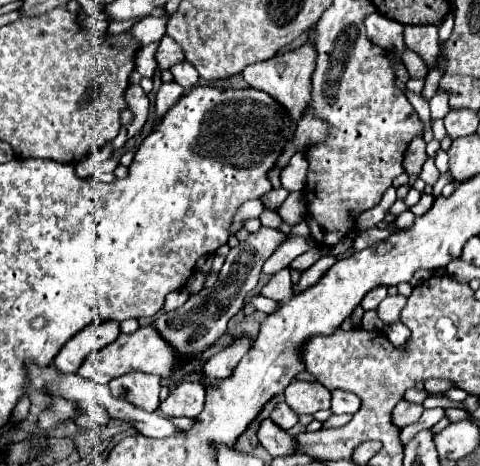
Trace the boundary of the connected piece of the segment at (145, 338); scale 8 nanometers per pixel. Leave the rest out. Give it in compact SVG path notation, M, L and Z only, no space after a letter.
M146 325L140 327L136 333L128 335L128 333L120 333L116 341L112 341L108 347L94 351L92 355L88 355L84 359L84 363L78 369L78 375L88 377L100 385L106 385L108 381L112 381L114 377L124 375L126 371L146 371L146 373L154 373L162 379L170 379L174 377L176 371L180 371L186 363L194 361L196 357L182 357L178 355L178 351L158 333L158 329L154 325Z

